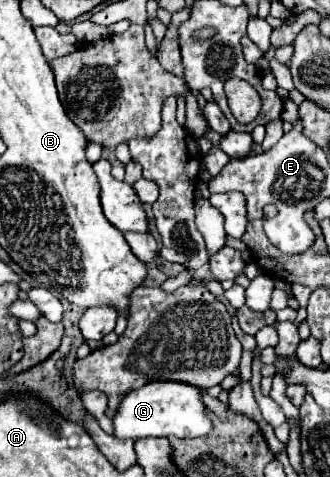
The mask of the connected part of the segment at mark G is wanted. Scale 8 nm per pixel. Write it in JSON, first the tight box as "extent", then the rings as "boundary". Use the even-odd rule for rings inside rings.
{"extent":[113,382,211,440],"boundary":[[[149,382],[137,390],[131,390],[125,394],[113,416],[113,434],[121,440],[139,440],[149,436],[197,438],[209,434],[211,426],[207,406],[201,402],[201,390],[183,382]]]}

